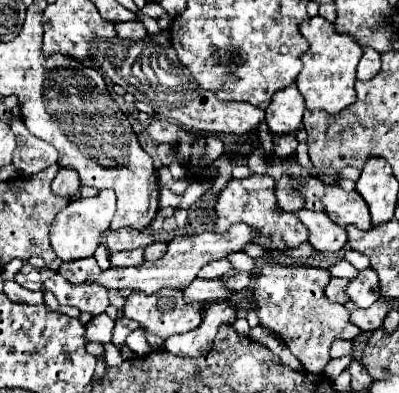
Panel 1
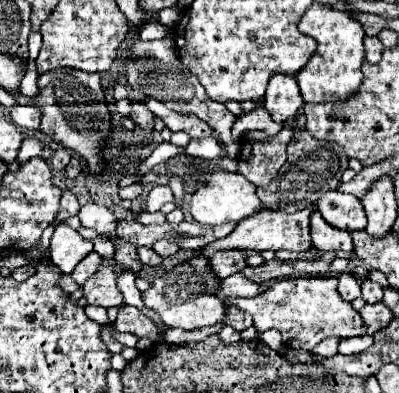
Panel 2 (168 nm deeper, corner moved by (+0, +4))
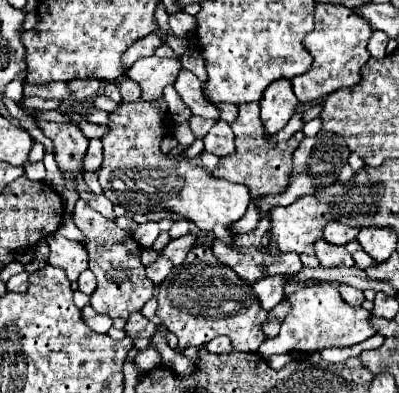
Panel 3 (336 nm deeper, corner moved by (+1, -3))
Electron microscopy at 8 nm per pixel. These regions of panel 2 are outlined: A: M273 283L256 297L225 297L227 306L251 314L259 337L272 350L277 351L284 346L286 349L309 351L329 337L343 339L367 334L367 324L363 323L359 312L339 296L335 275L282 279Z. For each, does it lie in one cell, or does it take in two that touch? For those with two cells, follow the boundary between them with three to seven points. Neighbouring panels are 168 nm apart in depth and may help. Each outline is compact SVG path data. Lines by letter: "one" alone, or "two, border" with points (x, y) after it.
A: two, border (259, 335), (266, 329), (274, 328), (279, 332), (284, 345)

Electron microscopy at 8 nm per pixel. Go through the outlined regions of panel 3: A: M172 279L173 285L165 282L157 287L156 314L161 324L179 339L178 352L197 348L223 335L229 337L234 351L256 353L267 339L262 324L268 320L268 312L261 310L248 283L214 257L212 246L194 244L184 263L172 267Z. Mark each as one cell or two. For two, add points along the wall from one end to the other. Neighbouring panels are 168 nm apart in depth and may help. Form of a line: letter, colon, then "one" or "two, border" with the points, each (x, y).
A: one

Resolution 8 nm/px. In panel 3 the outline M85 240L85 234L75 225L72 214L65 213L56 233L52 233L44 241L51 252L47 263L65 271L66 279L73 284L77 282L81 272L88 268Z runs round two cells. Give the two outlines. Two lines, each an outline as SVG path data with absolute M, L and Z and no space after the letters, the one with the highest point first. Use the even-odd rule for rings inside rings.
M64 214L64 218L61 221L60 227L57 229L56 233L63 235L63 237L69 238L71 240L80 242L84 244L85 234L83 234L75 225L72 214Z
M52 233L44 241L51 254L47 263L65 271L66 279L75 284L81 272L88 268L88 253L84 244Z

